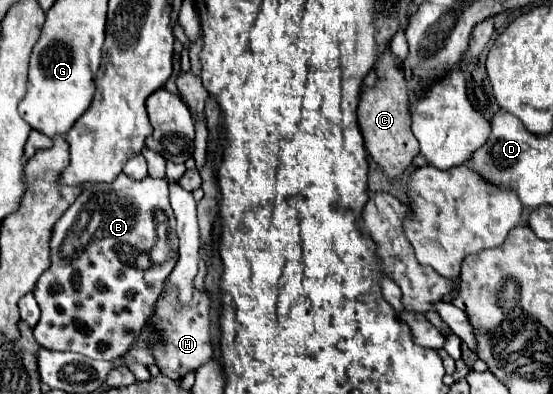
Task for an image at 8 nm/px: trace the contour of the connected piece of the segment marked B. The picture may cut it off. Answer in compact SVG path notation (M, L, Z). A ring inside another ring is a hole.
M119 173L111 183L87 183L77 201L63 213L63 217L53 227L51 237L51 267L39 277L35 285L35 299L41 307L39 323L33 333L41 347L51 351L75 351L93 359L117 359L121 357L141 333L145 321L151 317L157 297L163 291L163 283L169 277L171 269L177 263L177 235L175 235L175 217L169 205L169 181L145 177L141 181L129 179L125 173ZM163 211L167 217L167 247L171 249L167 261L153 263L149 267L139 267L137 259L141 253L151 253L157 245L157 219L155 213ZM67 235L77 235L81 249L65 257L61 245Z

